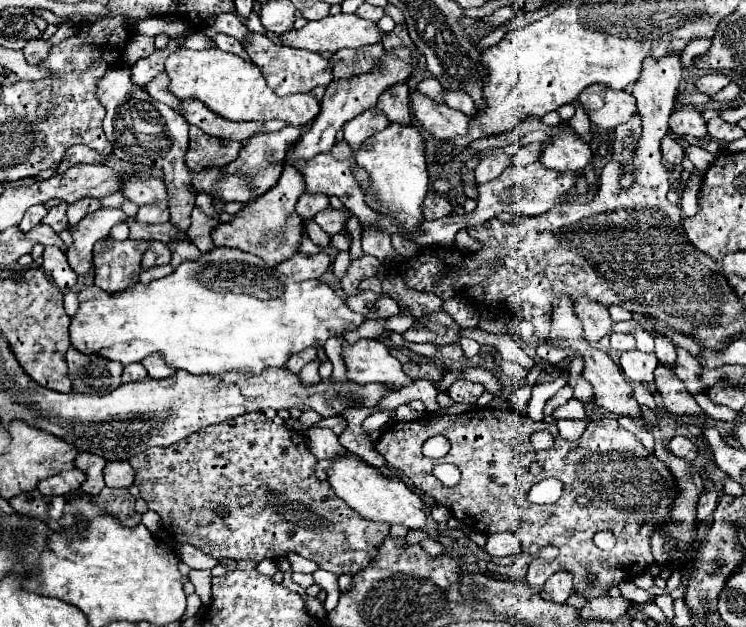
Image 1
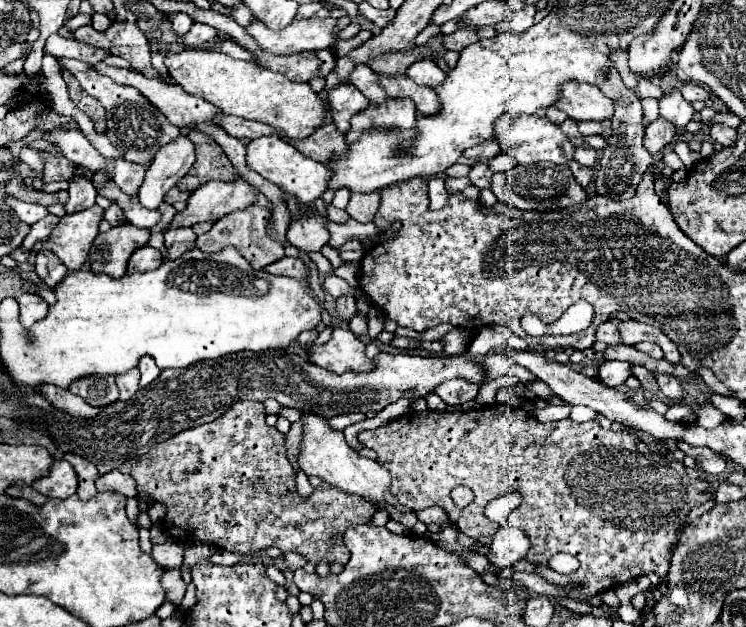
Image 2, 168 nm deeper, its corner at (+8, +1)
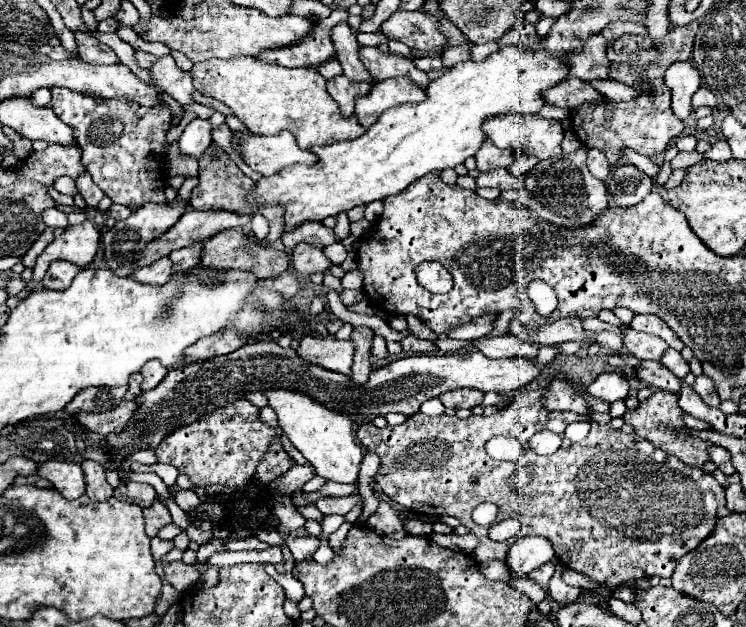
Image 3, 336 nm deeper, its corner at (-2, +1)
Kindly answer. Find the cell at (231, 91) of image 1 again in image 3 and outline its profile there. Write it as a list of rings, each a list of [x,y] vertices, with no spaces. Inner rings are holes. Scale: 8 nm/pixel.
[[[242,56],[242,58],[230,58],[230,60],[212,58],[206,62],[194,64],[194,68],[190,70],[190,76],[194,78],[194,88],[198,92],[224,102],[238,116],[238,120],[242,120],[250,128],[250,132],[278,134],[282,130],[288,130],[294,134],[302,150],[308,150],[314,144],[324,146],[336,140],[354,140],[366,132],[362,126],[358,126],[358,120],[354,114],[348,118],[342,118],[338,104],[326,92],[326,80],[314,68],[284,68],[276,64],[266,64],[252,56]]]

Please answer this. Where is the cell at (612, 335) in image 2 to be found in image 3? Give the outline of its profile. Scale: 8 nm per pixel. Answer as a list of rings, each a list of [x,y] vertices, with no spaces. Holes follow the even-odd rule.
[[[632,328],[626,330],[624,346],[640,360],[660,360],[662,354],[668,350],[668,344],[664,344],[664,340],[660,340],[658,336],[636,332]]]

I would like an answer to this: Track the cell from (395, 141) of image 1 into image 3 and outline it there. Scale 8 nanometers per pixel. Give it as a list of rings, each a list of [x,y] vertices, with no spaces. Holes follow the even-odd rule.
[[[404,78],[380,80],[372,84],[368,96],[356,100],[356,116],[364,128],[370,128],[384,110],[396,104],[418,104],[424,98],[426,98],[424,90],[412,80]]]

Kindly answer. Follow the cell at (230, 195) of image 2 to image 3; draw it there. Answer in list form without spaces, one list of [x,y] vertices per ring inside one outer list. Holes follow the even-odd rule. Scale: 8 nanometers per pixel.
[[[188,208],[186,214],[184,214],[168,232],[164,232],[162,236],[158,236],[158,240],[152,240],[152,242],[144,248],[144,252],[140,252],[140,260],[136,260],[136,264],[128,264],[128,266],[116,270],[114,274],[116,274],[116,276],[130,276],[134,270],[142,268],[142,266],[148,266],[148,264],[154,264],[156,260],[168,256],[168,254],[174,252],[174,250],[186,248],[188,244],[194,244],[194,242],[204,242],[204,240],[212,238],[214,234],[218,234],[218,232],[222,232],[222,230],[228,230],[228,228],[240,228],[240,230],[244,230],[244,232],[250,232],[250,220],[252,220],[250,214],[248,214],[248,216],[242,216],[242,214],[216,212],[216,210],[196,212],[196,210],[190,210],[190,208]]]

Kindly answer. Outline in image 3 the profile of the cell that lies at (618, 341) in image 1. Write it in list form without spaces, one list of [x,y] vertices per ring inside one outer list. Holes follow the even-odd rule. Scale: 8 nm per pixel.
[[[636,314],[630,328],[638,330],[638,332],[648,332],[648,334],[653,334],[660,336],[668,346],[672,346],[674,350],[680,350],[684,344],[682,340],[654,314]]]

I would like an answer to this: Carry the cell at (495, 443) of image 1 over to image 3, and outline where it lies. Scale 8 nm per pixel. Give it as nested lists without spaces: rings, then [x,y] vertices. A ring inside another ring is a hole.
[[[520,388],[516,390],[514,400],[512,400],[506,408],[500,408],[500,410],[498,410],[496,414],[492,414],[492,416],[470,416],[470,418],[466,418],[466,420],[460,420],[458,416],[446,416],[446,414],[442,414],[442,416],[432,418],[432,416],[426,416],[426,414],[422,414],[422,412],[416,412],[416,414],[410,416],[402,426],[386,426],[386,428],[376,428],[374,424],[364,424],[364,426],[360,426],[360,430],[356,432],[358,442],[360,442],[366,450],[378,454],[378,458],[380,458],[380,468],[378,468],[378,472],[376,472],[376,476],[374,476],[376,490],[380,490],[382,494],[386,494],[392,502],[400,504],[400,506],[402,506],[404,510],[408,510],[408,512],[426,514],[426,516],[432,516],[432,518],[440,518],[440,516],[454,516],[454,518],[458,518],[464,526],[468,526],[474,534],[478,534],[480,544],[478,544],[478,548],[474,550],[474,560],[478,560],[478,562],[484,562],[484,560],[502,560],[502,562],[506,562],[506,552],[508,552],[510,542],[492,542],[492,540],[488,538],[490,526],[476,526],[476,522],[472,520],[472,510],[474,510],[478,504],[482,504],[482,502],[494,502],[494,504],[498,506],[498,510],[500,510],[496,522],[506,520],[506,518],[516,518],[516,520],[520,522],[520,532],[518,532],[518,536],[524,536],[524,534],[538,534],[538,536],[548,538],[548,540],[552,542],[554,552],[556,552],[556,556],[560,558],[560,562],[564,562],[568,568],[572,568],[572,570],[576,570],[576,572],[584,572],[586,576],[590,576],[590,580],[594,580],[594,582],[598,582],[598,584],[602,584],[602,586],[606,586],[606,588],[614,588],[614,586],[620,586],[620,584],[638,582],[638,580],[642,580],[642,578],[654,578],[654,576],[658,576],[658,578],[670,578],[672,572],[674,572],[674,568],[676,568],[676,564],[680,562],[680,558],[686,556],[688,552],[692,552],[692,548],[696,548],[698,544],[702,544],[702,540],[712,534],[712,528],[716,528],[716,520],[718,520],[716,510],[718,510],[718,506],[726,506],[724,488],[716,482],[716,478],[714,478],[712,474],[702,472],[700,468],[692,468],[692,466],[688,466],[688,464],[676,460],[676,456],[666,454],[664,450],[656,448],[652,442],[648,442],[648,440],[636,436],[634,432],[632,432],[632,434],[624,434],[622,430],[614,430],[610,424],[600,426],[600,424],[596,424],[596,422],[590,422],[590,432],[588,432],[588,436],[586,436],[582,442],[570,442],[570,440],[564,436],[564,430],[566,430],[566,426],[568,426],[570,422],[580,420],[578,414],[576,414],[576,412],[550,412],[550,410],[546,410],[546,408],[542,406],[542,396],[544,396],[544,394],[546,394],[546,388],[538,388],[538,390]],[[542,430],[552,430],[552,432],[556,432],[556,434],[562,436],[562,446],[560,446],[560,450],[558,450],[556,454],[552,454],[552,456],[538,456],[538,454],[534,454],[534,452],[528,448],[530,436],[534,436],[536,432],[542,432]],[[496,434],[512,436],[512,438],[516,438],[516,440],[524,446],[522,460],[532,466],[534,478],[532,478],[532,482],[530,482],[522,492],[514,492],[514,490],[508,488],[508,476],[516,470],[516,462],[498,462],[498,460],[490,458],[490,456],[486,454],[486,450],[484,450],[484,444],[486,444],[492,436],[496,436]]]

